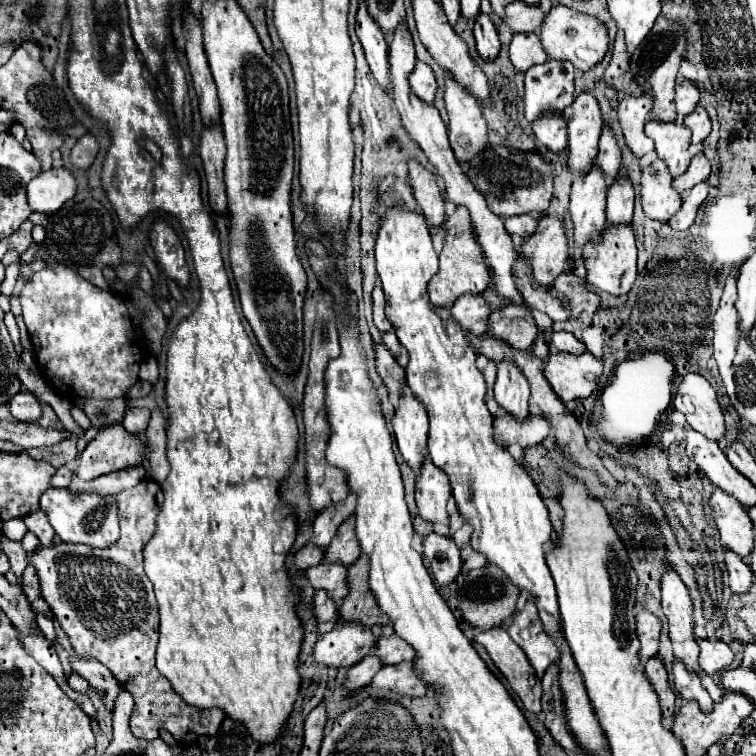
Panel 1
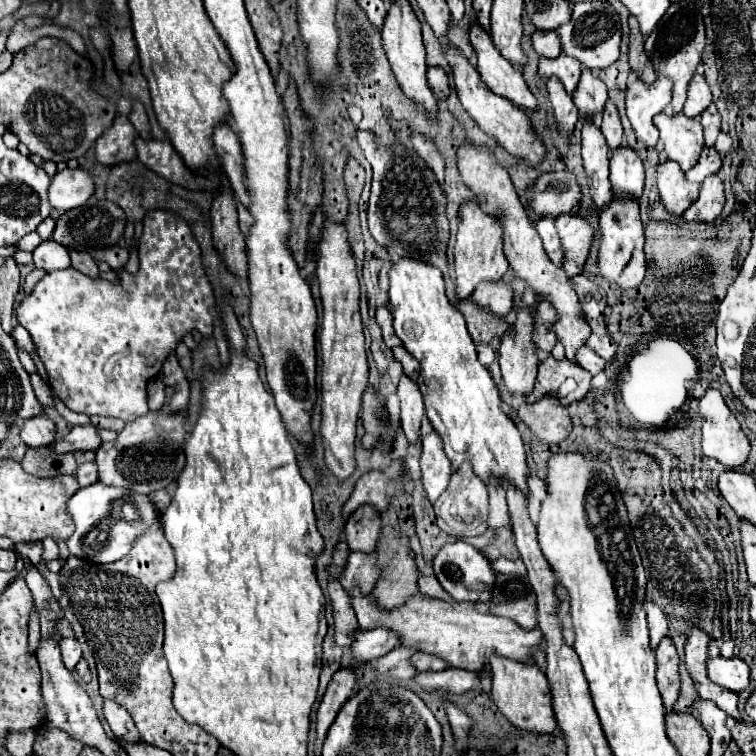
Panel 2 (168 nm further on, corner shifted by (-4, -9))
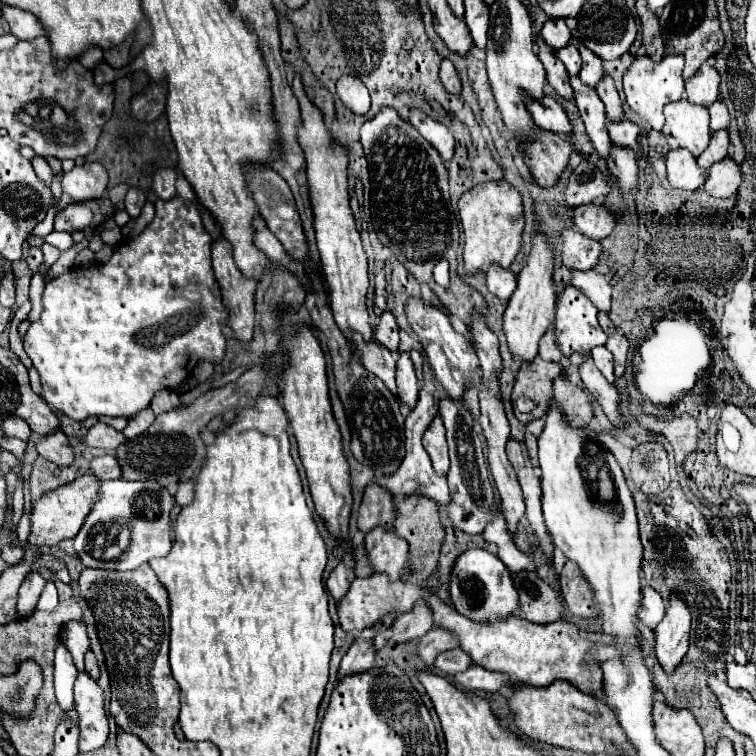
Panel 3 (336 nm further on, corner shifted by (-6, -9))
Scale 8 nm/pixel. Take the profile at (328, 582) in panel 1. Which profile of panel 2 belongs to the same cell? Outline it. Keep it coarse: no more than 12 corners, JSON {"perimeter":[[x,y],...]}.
{"perimeter":[[350,552],[336,580],[350,596],[372,592],[378,568],[372,554]]}

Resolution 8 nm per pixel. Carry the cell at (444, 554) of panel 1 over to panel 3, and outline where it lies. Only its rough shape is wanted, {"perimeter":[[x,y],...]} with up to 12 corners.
{"perimeter":[[484,548],[458,556],[450,596],[474,622],[520,610],[512,574]]}

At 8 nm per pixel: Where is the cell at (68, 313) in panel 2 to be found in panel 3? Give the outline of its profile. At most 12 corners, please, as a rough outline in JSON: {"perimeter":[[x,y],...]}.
{"perimeter":[[196,204],[46,284],[42,398],[132,418],[228,310]]}

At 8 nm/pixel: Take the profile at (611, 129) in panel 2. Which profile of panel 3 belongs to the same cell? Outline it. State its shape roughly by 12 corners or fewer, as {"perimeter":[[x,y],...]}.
{"perimeter":[[604,76],[598,82],[598,96],[606,106],[608,120],[620,120],[622,100],[614,80]]}

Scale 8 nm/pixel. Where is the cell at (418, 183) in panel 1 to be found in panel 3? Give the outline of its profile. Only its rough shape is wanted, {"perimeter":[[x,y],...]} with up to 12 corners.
{"perimeter":[[410,108],[410,124],[440,152],[452,158],[450,130],[420,108]]}

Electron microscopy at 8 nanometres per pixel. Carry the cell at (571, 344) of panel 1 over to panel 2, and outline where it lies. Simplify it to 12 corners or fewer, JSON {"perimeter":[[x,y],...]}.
{"perimeter":[[580,346],[576,362],[592,376],[606,364],[596,352]]}

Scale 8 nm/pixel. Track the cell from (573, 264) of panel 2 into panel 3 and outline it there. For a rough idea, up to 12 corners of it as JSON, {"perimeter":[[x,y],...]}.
{"perimeter":[[602,204],[574,208],[574,226],[594,240],[614,230],[614,216]]}

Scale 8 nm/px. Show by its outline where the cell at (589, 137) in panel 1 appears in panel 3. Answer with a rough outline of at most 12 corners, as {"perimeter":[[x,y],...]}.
{"perimeter":[[578,42],[582,56],[580,80],[596,86],[602,80],[602,60]]}

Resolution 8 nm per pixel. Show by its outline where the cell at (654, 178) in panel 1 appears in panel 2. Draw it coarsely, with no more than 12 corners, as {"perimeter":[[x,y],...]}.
{"perimeter":[[672,160],[658,164],[664,208],[680,218],[696,202],[698,184],[686,184]]}

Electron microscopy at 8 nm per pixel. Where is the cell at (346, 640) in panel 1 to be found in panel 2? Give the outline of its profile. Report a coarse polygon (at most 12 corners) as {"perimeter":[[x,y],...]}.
{"perimeter":[[356,630],[350,652],[356,664],[374,662],[398,646],[398,636]]}

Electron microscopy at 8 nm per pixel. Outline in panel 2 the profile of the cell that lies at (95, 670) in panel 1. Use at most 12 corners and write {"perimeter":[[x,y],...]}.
{"perimeter":[[112,698],[104,700],[104,718],[114,736],[140,742],[130,712]]}

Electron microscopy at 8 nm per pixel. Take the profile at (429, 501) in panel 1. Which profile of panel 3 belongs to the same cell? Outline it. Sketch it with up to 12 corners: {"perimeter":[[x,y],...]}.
{"perimeter":[[440,416],[424,432],[434,470],[448,472],[450,466],[446,432]]}

